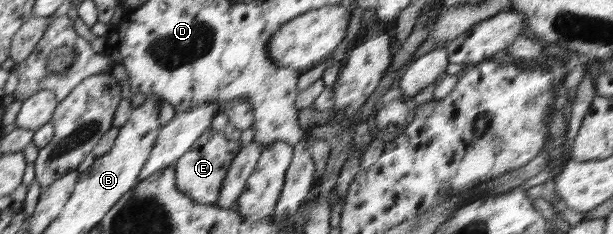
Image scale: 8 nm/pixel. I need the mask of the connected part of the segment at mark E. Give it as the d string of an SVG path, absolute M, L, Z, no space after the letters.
M206 130L194 142L193 148L173 164L177 169L178 191L190 195L194 202L205 204L205 206L217 206L217 198L221 194L221 185L227 169L241 147L240 140L229 142L223 131Z

